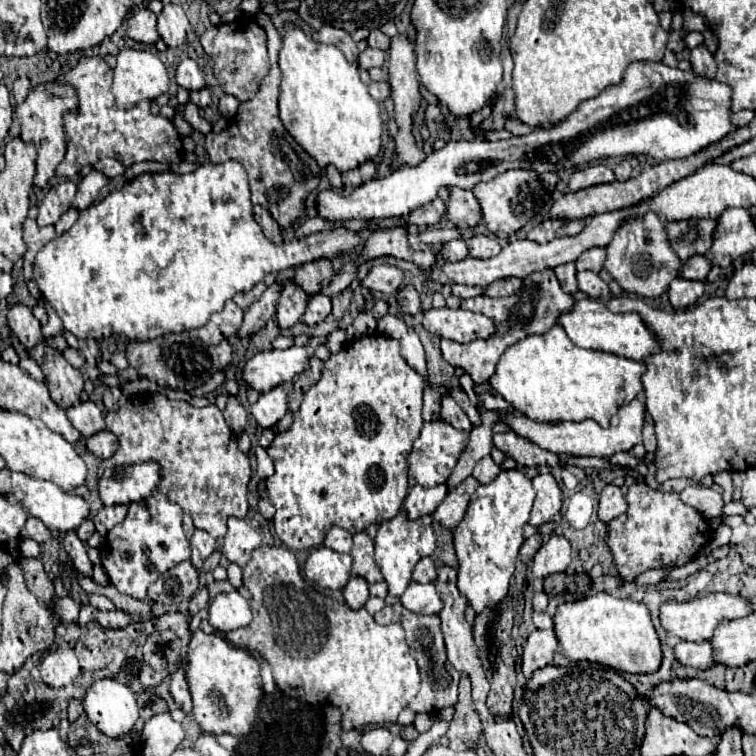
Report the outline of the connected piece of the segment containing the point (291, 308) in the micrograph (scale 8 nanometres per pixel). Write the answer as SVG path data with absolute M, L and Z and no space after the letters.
M293 280L285 282L281 290L281 300L277 306L279 328L291 328L293 324L297 324L305 312L307 300L309 300L309 294L303 292L303 288L299 288Z

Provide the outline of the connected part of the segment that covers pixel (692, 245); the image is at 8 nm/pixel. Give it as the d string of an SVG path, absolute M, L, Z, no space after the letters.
M679 220L667 224L669 244L681 262L695 254L705 254L713 242L715 220Z

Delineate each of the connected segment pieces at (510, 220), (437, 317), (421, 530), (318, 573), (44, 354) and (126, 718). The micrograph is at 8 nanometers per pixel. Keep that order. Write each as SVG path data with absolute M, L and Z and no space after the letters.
M511 170L499 174L491 182L479 182L473 188L475 198L481 204L483 210L483 224L497 234L499 238L507 238L513 232L517 232L521 226L525 226L551 198L551 192L547 186L543 186L541 178L537 172L531 170Z
M447 306L425 310L423 326L439 338L457 340L461 344L467 344L477 338L487 338L495 332L495 324L483 314L475 314L461 308L451 310Z
M401 510L395 518L379 524L377 538L375 538L375 562L381 568L381 574L389 586L389 594L393 598L399 598L407 584L411 582L411 572L413 566L429 556L435 550L435 534L433 534L433 518L431 516L421 516L417 520L409 520L405 512Z
M313 548L305 562L305 576L321 588L341 590L351 576L351 556L339 554L331 548Z
M47 342L37 344L29 350L29 356L45 372L45 382L53 402L61 408L79 404L79 394L83 392L83 374L79 368L73 368L59 350L51 348Z
M103 678L91 684L83 698L83 706L99 732L111 738L131 732L139 718L135 694L113 678Z

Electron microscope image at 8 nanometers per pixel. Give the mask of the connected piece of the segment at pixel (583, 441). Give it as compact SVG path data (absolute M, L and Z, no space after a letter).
M481 394L483 406L487 410L497 410L501 414L507 414L503 418L503 422L509 422L513 432L529 438L531 442L539 444L543 450L549 450L553 454L571 454L571 456L599 456L599 458L609 458L615 452L621 450L631 450L635 444L641 444L641 430L645 424L645 404L635 398L629 404L619 406L617 414L611 418L611 426L609 428L601 428L599 424L595 424L595 420L585 420L585 422L559 422L559 424L545 424L545 422L535 422L529 420L525 414L521 414L519 410L511 408L511 404L507 404L501 396L493 396L493 394Z

